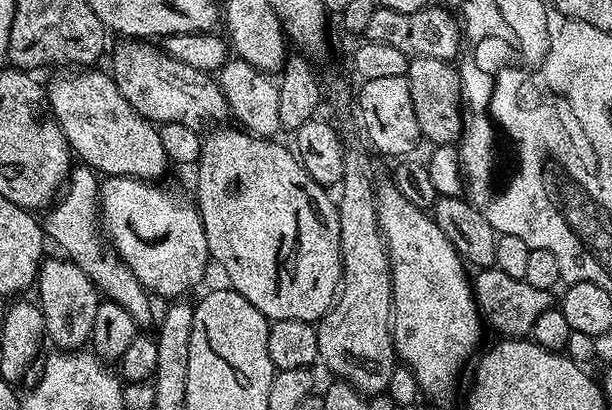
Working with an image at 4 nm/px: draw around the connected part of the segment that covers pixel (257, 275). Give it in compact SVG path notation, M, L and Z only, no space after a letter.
M224 128L213 129L207 135L209 138L205 137L203 139L200 148L200 161L194 167L194 173L196 173L194 205L200 211L200 219L206 232L206 244L208 245L211 261L215 265L217 262L224 269L224 274L228 277L227 285L242 296L246 296L246 300L250 300L250 304L254 304L254 308L258 308L258 312L262 312L265 318L272 322L278 320L302 320L313 324L319 323L324 314L332 307L340 288L340 269L342 268L342 260L340 259L340 221L338 220L338 206L333 195L331 198L328 195L331 193L325 187L317 186L316 181L306 172L306 168L302 168L302 164L295 153L289 147L287 150L286 147L279 146L279 141L257 138L255 134L249 134L240 128L235 128L236 130L220 129Z

